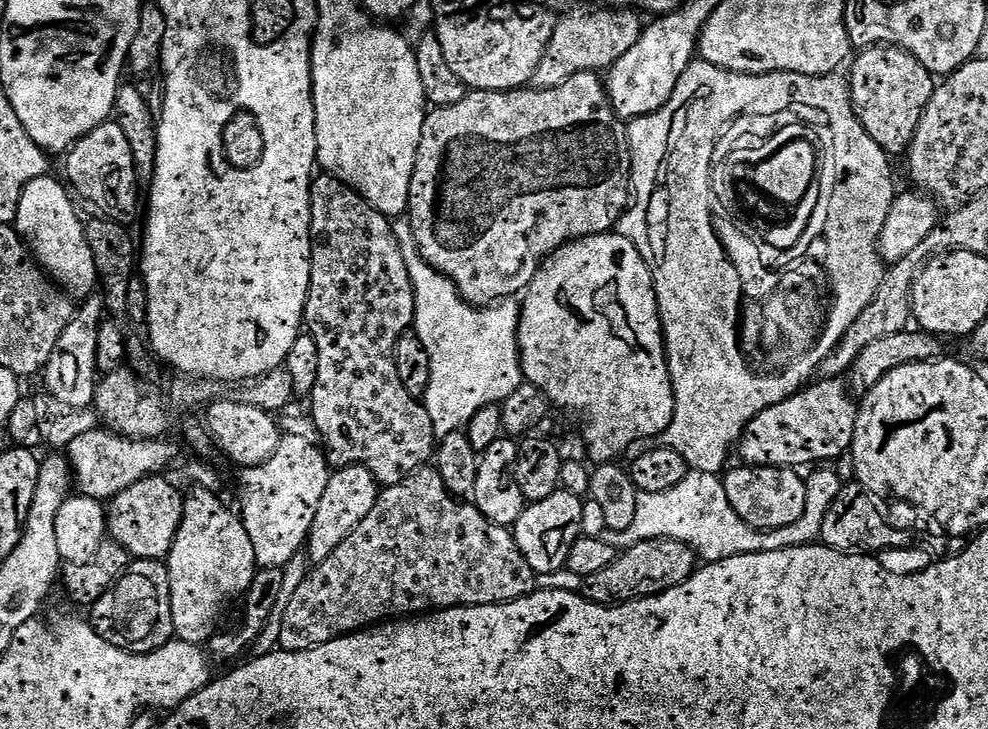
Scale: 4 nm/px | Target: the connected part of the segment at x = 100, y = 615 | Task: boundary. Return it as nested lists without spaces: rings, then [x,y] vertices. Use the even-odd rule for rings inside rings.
[[[137,560],[129,563],[128,571],[98,602],[91,605],[90,623],[99,636],[118,650],[146,654],[166,646],[175,637],[171,613],[171,584],[164,560]]]

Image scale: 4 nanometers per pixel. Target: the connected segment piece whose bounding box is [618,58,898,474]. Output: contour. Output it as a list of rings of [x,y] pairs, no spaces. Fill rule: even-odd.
[[[699,58],[693,59],[692,65],[686,70],[686,74],[682,74],[678,86],[674,90],[670,102],[666,102],[666,106],[662,106],[654,114],[640,116],[628,124],[628,141],[630,142],[630,162],[632,163],[632,187],[630,189],[630,203],[625,208],[623,216],[620,217],[618,232],[619,235],[630,238],[634,242],[638,254],[642,254],[646,266],[652,270],[652,281],[654,282],[656,301],[660,311],[660,325],[664,331],[664,353],[668,359],[668,369],[670,370],[672,389],[676,399],[674,418],[663,434],[662,444],[663,447],[673,448],[678,454],[682,454],[682,458],[688,464],[689,469],[697,472],[720,474],[725,471],[726,465],[729,463],[729,461],[727,462],[728,455],[731,452],[733,455],[734,449],[740,443],[740,436],[746,430],[748,423],[758,414],[762,414],[762,410],[766,410],[783,400],[789,400],[795,392],[799,392],[801,388],[805,387],[813,379],[821,362],[828,357],[830,350],[834,350],[834,346],[844,337],[846,330],[850,330],[850,326],[854,326],[854,318],[858,318],[858,314],[862,314],[862,310],[866,310],[866,306],[870,306],[874,294],[878,294],[886,271],[886,265],[880,259],[880,235],[882,234],[882,226],[886,224],[886,214],[890,214],[890,206],[898,195],[898,187],[896,188],[895,182],[892,181],[893,161],[884,153],[882,146],[878,146],[878,142],[874,142],[874,138],[870,138],[870,134],[866,134],[866,130],[862,130],[862,126],[852,109],[852,95],[848,89],[848,81],[843,75],[841,77],[840,74],[807,76],[793,72],[767,72],[761,76],[751,76],[741,72],[727,72],[725,68],[719,68]],[[748,108],[755,109],[756,120],[740,120],[740,124],[736,124],[736,128],[730,128],[731,132],[772,132],[772,128],[776,128],[776,120],[796,120],[798,118],[802,120],[812,116],[810,123],[816,124],[816,128],[825,131],[825,140],[828,140],[830,154],[832,155],[832,172],[836,172],[836,188],[832,188],[832,220],[822,218],[820,224],[818,224],[820,226],[818,234],[810,234],[804,228],[800,228],[796,232],[796,234],[800,234],[800,242],[798,242],[800,244],[800,252],[798,252],[800,268],[795,270],[791,277],[795,290],[792,292],[795,307],[790,314],[781,314],[782,316],[777,316],[777,314],[769,316],[749,315],[744,318],[744,321],[740,324],[740,336],[744,339],[744,347],[740,350],[736,340],[736,323],[742,319],[740,298],[737,295],[737,273],[733,271],[732,259],[719,240],[719,235],[716,233],[713,224],[712,200],[714,201],[714,188],[709,183],[708,158],[712,151],[712,140],[716,138],[717,132],[720,132],[724,124],[730,126],[732,117],[736,116],[736,113]],[[759,113],[767,113],[768,116],[764,116],[764,120],[760,120]]]

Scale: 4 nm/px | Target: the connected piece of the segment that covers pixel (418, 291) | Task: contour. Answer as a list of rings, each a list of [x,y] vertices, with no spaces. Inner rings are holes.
[[[400,218],[394,224],[396,237],[402,246],[402,258],[406,258],[406,270],[410,274],[410,282],[414,288],[414,306],[416,322],[414,330],[418,338],[422,338],[422,346],[426,346],[426,354],[430,360],[430,384],[422,398],[425,410],[430,414],[430,422],[434,426],[434,434],[441,438],[451,431],[463,429],[478,414],[480,408],[491,404],[501,405],[518,386],[525,383],[524,372],[520,368],[520,343],[516,340],[516,332],[520,329],[521,305],[509,298],[486,308],[473,308],[458,294],[458,290],[441,272],[435,272],[420,256],[416,239],[407,219]]]

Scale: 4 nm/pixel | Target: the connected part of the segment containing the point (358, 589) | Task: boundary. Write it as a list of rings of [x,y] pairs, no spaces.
[[[432,466],[419,468],[417,472],[410,474],[402,482],[387,485],[377,498],[374,510],[370,510],[370,514],[366,514],[366,518],[362,518],[362,522],[358,522],[356,529],[344,539],[342,546],[338,546],[334,550],[334,554],[330,554],[330,558],[315,565],[309,571],[305,581],[298,586],[294,598],[290,601],[290,606],[286,609],[286,614],[283,615],[279,647],[286,652],[301,652],[317,648],[319,644],[336,640],[340,636],[349,636],[352,632],[379,625],[381,622],[392,622],[397,618],[412,618],[417,614],[427,614],[442,608],[473,608],[487,604],[505,604],[537,591],[538,577],[534,570],[530,570],[530,562],[526,562],[526,558],[522,558],[522,550],[518,550],[515,535],[505,525],[490,522],[490,518],[486,518],[476,509],[475,503],[462,503],[466,502],[461,502],[448,491],[446,483],[443,482],[436,468]]]

